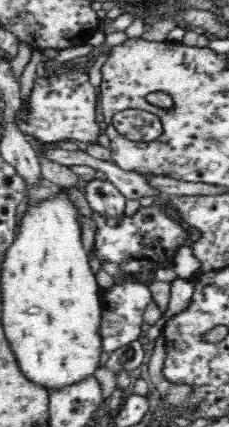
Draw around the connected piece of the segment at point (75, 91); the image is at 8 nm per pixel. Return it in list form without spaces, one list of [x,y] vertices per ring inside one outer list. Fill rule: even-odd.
[[[70,71],[47,78],[37,75],[28,100],[28,109],[25,113],[19,112],[17,123],[23,134],[42,140],[47,145],[54,146],[66,140],[75,141],[84,147],[98,142],[102,132],[97,122],[101,118],[99,100],[96,88],[88,81],[85,72]]]

